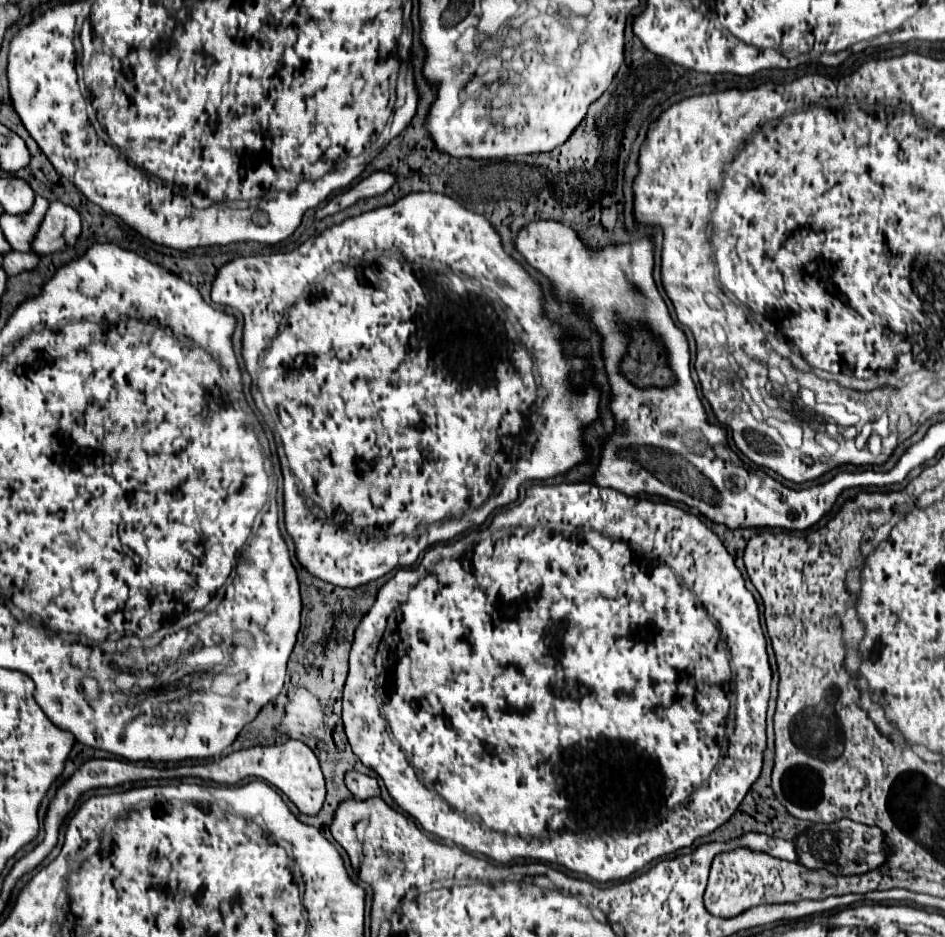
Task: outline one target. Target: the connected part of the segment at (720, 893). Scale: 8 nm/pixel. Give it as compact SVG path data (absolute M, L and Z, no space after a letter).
M737 849L737 851L729 851L729 853L721 853L715 857L713 865L711 865L711 875L709 875L709 885L705 889L705 909L715 915L715 917L723 917L723 919L731 919L737 917L741 913L745 913L751 907L757 905L773 905L773 903L797 903L803 899L825 899L831 895L847 895L847 893L869 893L869 887L873 887L873 891L881 891L881 883L869 883L869 871L863 875L851 875L851 877L843 877L843 875L831 875L827 871L809 871L805 867L801 867L799 863L789 863L789 861L781 861L781 859L773 859L771 855L763 855L763 853L751 853L747 849Z

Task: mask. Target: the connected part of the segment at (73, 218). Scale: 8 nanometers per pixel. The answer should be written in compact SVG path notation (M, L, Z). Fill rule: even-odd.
M53 201L31 241L31 251L37 255L47 255L53 251L61 251L65 247L73 247L79 233L79 213L61 201Z

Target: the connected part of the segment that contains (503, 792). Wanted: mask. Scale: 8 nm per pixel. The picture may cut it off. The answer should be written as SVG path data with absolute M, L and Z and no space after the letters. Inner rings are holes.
M559 483L559 485L531 485L527 489L527 495L523 503L519 503L513 509L507 509L493 517L493 523L483 531L471 531L465 537L453 541L453 543L441 543L429 549L421 563L413 569L399 569L377 593L375 603L371 605L369 613L361 619L361 623L355 629L355 639L349 655L349 675L353 671L365 671L365 679L357 679L357 683L345 683L343 689L343 725L345 735L349 739L349 745L353 753L361 759L361 763L369 769L373 769L385 783L389 795L393 801L409 813L415 821L421 823L421 827L443 839L451 841L457 847L465 847L471 853L481 853L501 865L513 863L517 859L523 861L541 861L551 865L561 865L573 873L587 875L599 883L611 883L631 877L633 873L645 869L651 861L671 855L683 847L691 847L695 839L705 837L725 825L731 815L737 811L741 801L745 799L751 785L759 779L761 765L763 765L763 751L765 751L765 713L767 713L767 701L769 701L769 689L771 689L771 667L767 661L767 643L761 631L759 623L759 609L755 597L745 587L745 581L739 573L739 569L733 563L733 557L727 553L723 541L691 511L679 509L675 505L669 505L665 501L651 501L641 499L633 495L625 495L617 489L601 489L593 487L589 483ZM679 673L689 673L687 679L679 681ZM731 695L735 695L735 707L731 707ZM697 791L697 803L687 803L689 797Z

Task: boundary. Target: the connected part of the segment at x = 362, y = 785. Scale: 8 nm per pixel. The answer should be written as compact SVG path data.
M349 771L345 775L345 787L357 799L369 799L369 797L377 797L379 795L377 779L369 777L369 775L363 775L363 773L357 773L357 771Z

